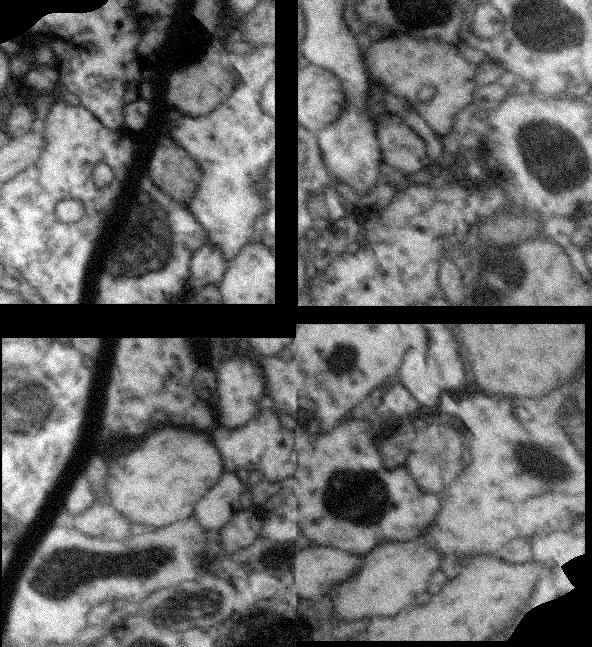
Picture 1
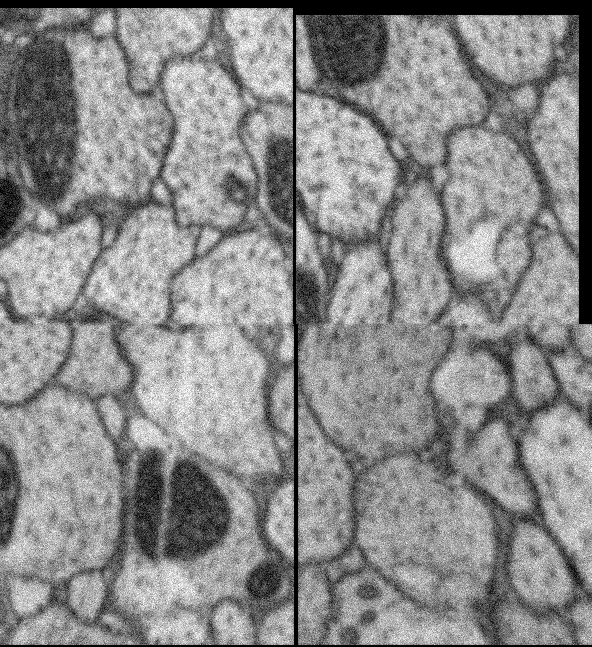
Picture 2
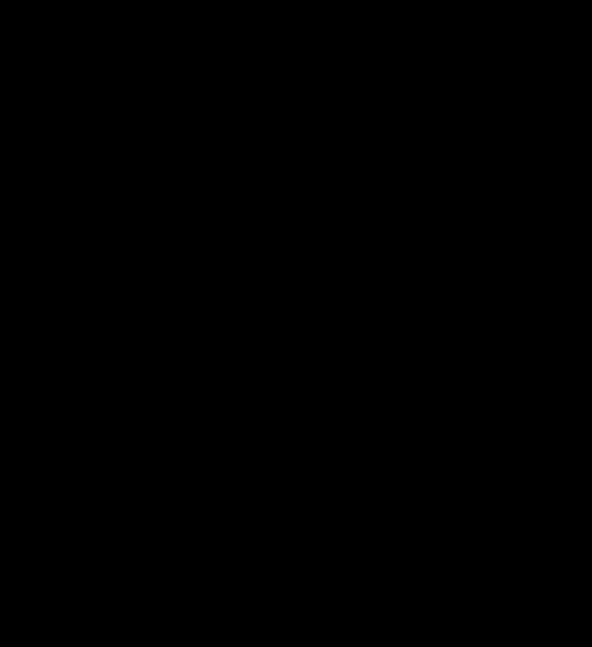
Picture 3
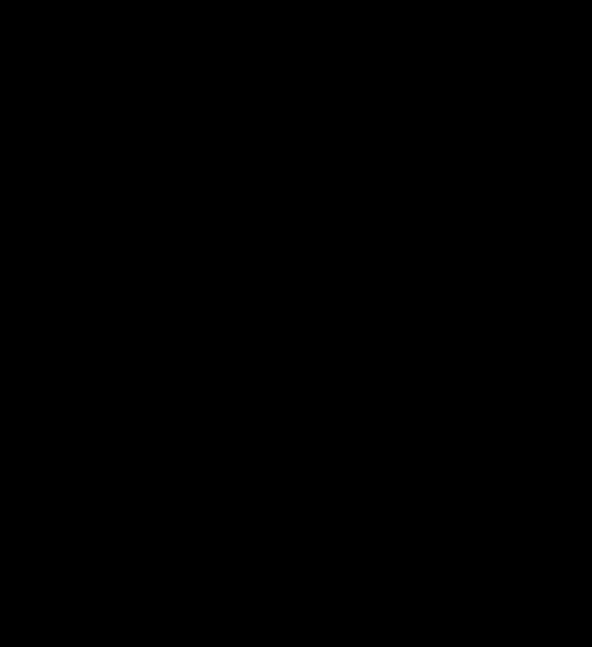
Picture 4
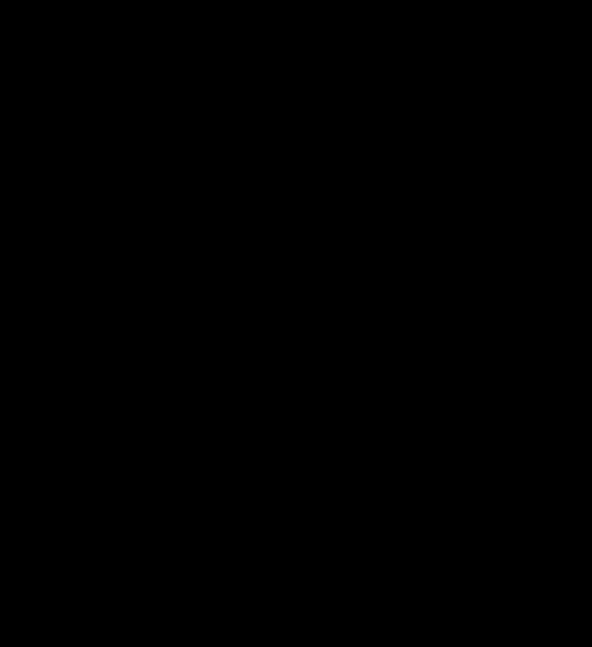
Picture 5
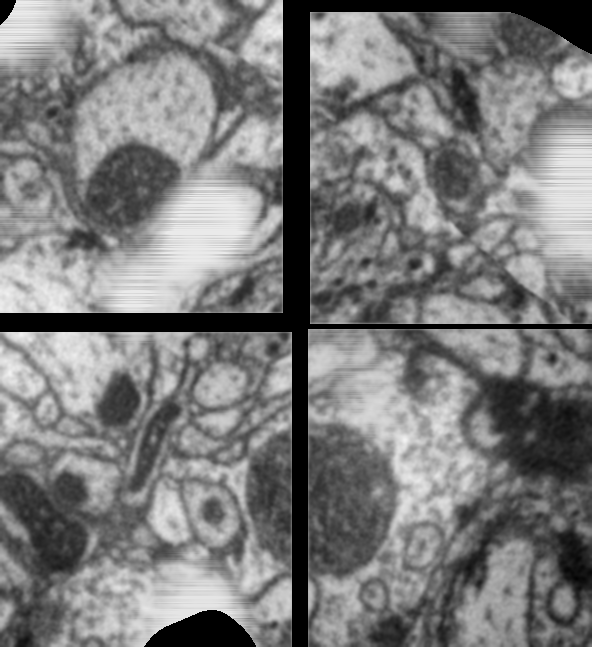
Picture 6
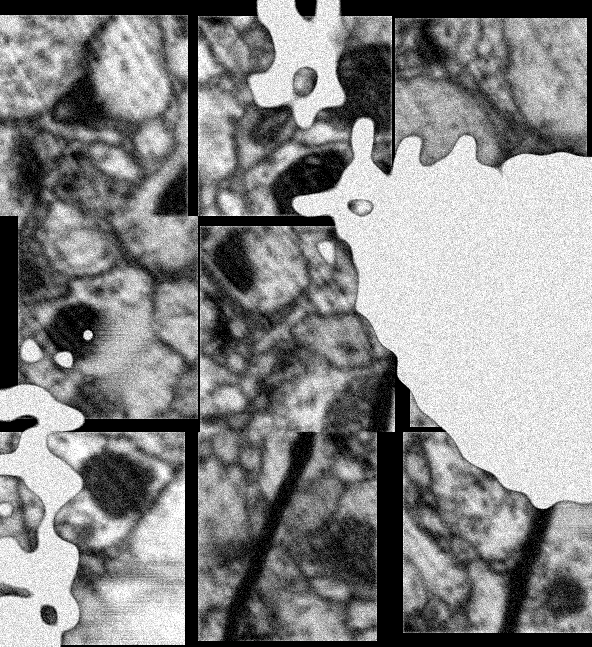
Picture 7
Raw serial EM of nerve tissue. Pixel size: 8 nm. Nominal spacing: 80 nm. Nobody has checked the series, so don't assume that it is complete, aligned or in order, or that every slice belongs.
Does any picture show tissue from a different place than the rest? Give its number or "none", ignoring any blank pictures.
2

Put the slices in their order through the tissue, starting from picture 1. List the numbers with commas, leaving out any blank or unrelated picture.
1, 7, 6

